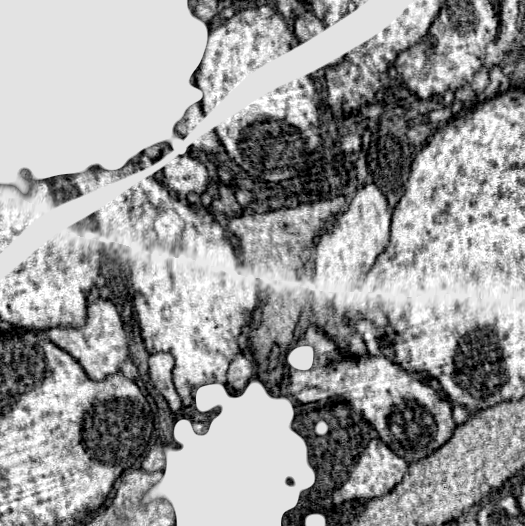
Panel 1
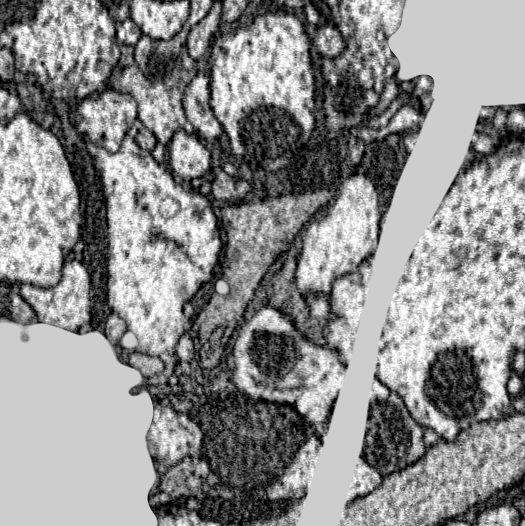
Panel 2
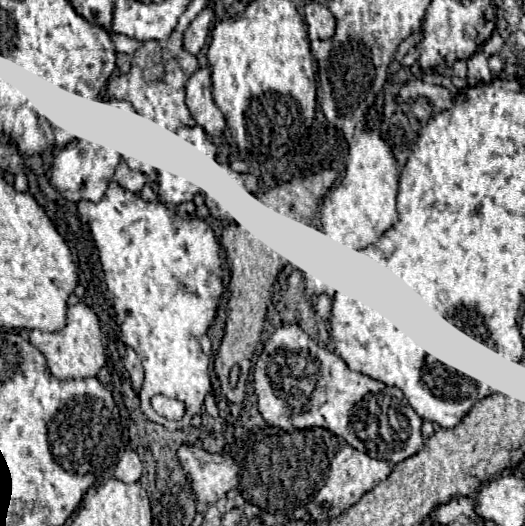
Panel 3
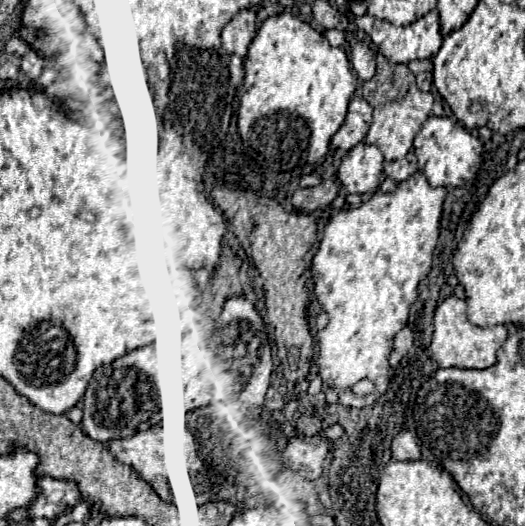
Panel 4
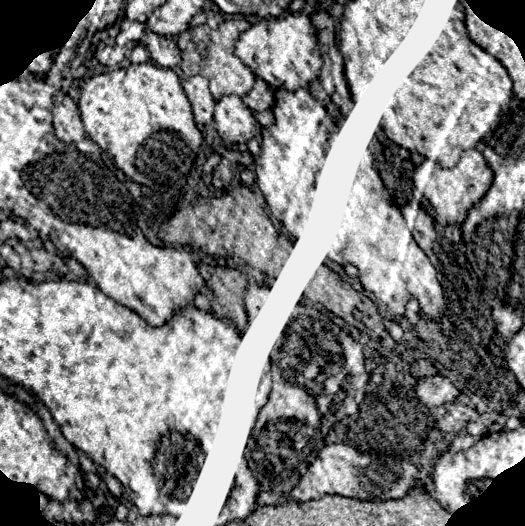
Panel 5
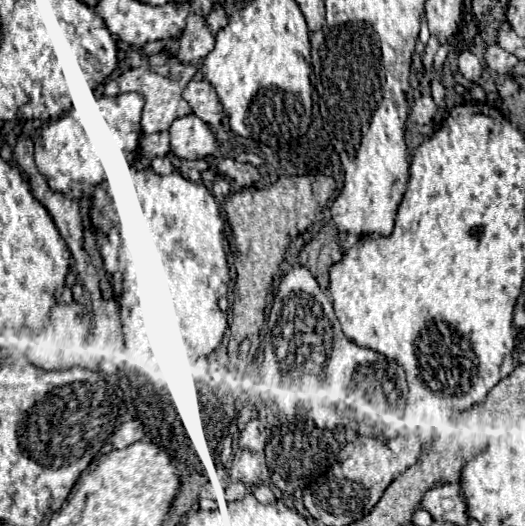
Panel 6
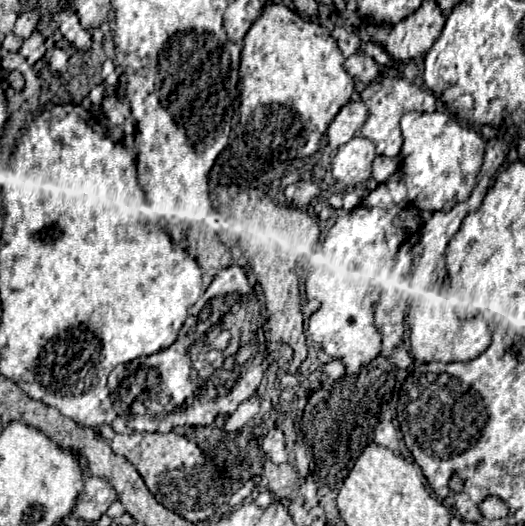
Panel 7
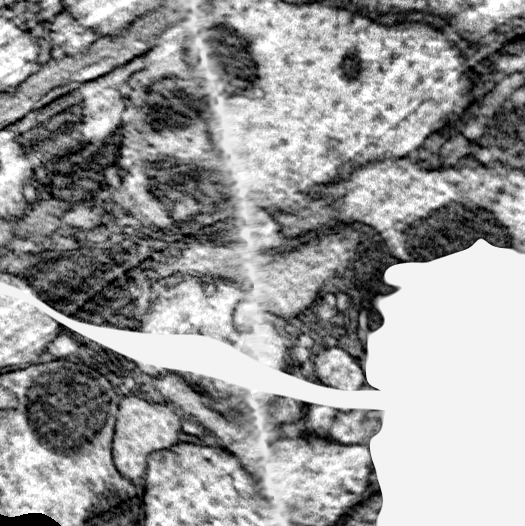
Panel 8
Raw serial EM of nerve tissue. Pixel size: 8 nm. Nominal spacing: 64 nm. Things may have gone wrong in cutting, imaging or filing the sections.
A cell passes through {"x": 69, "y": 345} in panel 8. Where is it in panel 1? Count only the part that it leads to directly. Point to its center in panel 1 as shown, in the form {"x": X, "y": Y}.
{"x": 159, "y": 458}

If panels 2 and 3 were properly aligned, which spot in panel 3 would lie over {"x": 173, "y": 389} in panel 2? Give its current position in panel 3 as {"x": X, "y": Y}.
{"x": 203, "y": 430}

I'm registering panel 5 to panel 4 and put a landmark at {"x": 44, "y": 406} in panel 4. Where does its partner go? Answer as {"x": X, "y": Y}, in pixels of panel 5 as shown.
{"x": 232, "y": 518}

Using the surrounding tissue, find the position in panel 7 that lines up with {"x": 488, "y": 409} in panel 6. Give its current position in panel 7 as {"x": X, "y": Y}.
{"x": 25, "y": 405}

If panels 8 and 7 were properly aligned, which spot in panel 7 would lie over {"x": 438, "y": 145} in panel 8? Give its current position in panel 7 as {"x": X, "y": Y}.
{"x": 116, "y": 128}

